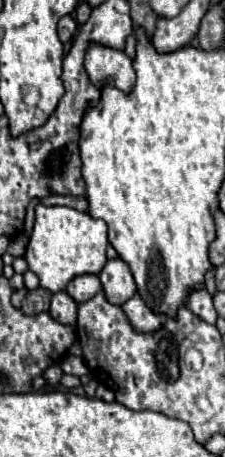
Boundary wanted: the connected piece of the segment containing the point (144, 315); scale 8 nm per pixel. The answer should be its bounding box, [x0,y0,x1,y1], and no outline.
[123,294,165,334]

